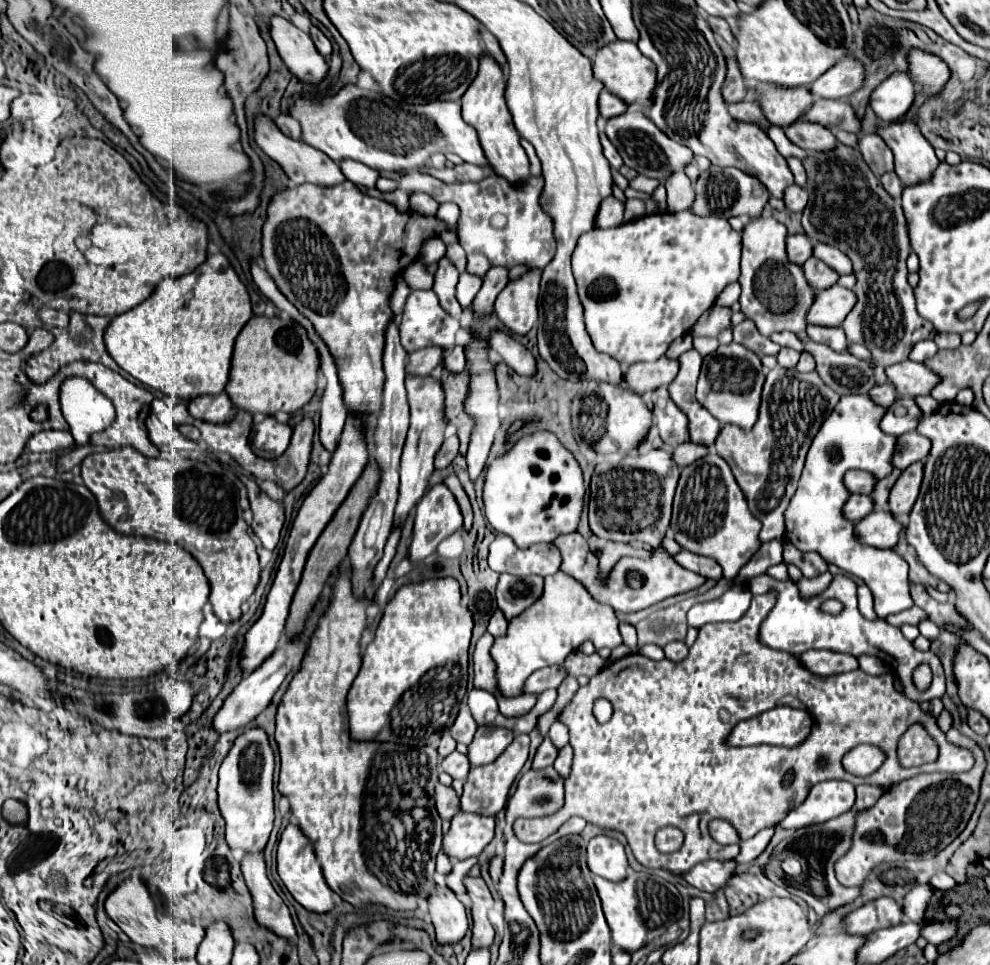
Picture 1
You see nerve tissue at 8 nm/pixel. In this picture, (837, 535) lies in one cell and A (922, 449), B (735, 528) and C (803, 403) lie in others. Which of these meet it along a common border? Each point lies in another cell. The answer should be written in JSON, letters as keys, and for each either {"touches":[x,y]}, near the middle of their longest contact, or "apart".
{"A":{"touches":[893,453]},"B":"apart","C":{"touches":[803,466]}}

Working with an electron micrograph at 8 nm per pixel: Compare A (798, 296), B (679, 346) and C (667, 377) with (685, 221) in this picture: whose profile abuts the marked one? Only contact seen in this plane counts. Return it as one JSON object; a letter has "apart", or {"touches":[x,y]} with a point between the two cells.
{"A":{"touches":[740,257]},"B":{"touches":[674,340]},"C":{"touches":[644,361]}}

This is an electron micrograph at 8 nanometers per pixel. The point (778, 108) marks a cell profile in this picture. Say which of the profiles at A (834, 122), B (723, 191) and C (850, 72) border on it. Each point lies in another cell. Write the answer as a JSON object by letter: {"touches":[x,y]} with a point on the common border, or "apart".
{"A":{"touches":[807,109]},"B":"apart","C":{"touches":[810,93]}}

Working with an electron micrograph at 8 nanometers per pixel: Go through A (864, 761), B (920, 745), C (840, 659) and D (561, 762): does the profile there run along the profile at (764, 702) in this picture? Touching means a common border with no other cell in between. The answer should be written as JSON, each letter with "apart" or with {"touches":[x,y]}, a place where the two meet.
{"A":{"touches":[871,773]},"B":{"touches":[908,728]},"C":{"touches":[822,675]},"D":{"touches":[572,760]}}

